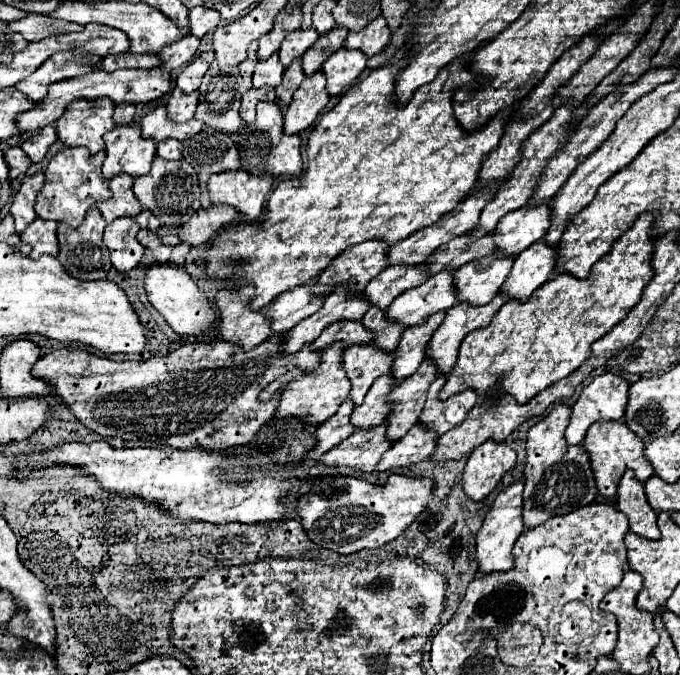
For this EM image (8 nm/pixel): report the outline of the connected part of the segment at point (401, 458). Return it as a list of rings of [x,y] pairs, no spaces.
[[[415,424],[399,442],[391,446],[377,464],[377,472],[391,472],[397,468],[407,468],[421,460],[427,460],[437,446],[437,434]]]

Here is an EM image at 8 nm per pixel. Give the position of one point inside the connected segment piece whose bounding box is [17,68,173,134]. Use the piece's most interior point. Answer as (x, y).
(132, 86)

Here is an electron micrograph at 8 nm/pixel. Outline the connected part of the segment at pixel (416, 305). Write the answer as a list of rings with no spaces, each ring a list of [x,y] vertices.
[[[439,272],[431,276],[423,286],[407,290],[391,302],[385,310],[387,320],[397,322],[405,328],[423,324],[431,314],[449,310],[457,302],[457,290],[453,284],[453,272]]]

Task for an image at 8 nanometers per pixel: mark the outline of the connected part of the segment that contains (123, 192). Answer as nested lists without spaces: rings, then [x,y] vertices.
[[[117,174],[115,178],[109,180],[113,198],[109,198],[105,202],[97,202],[97,208],[101,210],[101,214],[107,222],[113,222],[121,216],[133,218],[141,212],[141,204],[135,198],[131,186],[133,186],[133,176],[127,176],[127,174]]]

